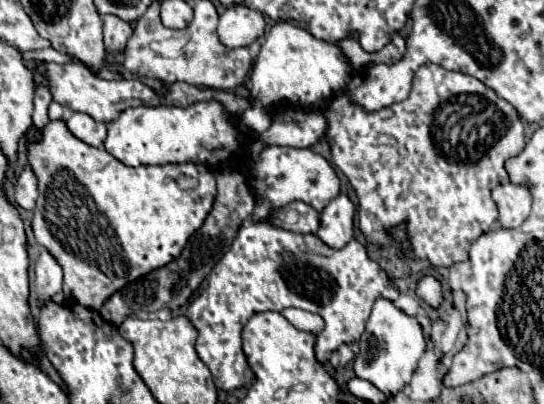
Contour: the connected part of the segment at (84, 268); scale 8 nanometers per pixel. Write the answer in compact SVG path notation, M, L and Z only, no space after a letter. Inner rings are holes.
M49 121L47 127L43 127L41 131L35 129L35 127L29 127L27 133L25 133L25 143L27 143L29 165L33 167L37 179L39 179L39 197L37 197L37 207L33 209L33 235L35 235L35 241L37 241L37 245L45 247L55 257L55 261L61 265L63 277L65 277L63 279L63 293L69 299L75 299L77 303L83 303L83 307L93 309L93 311L99 311L101 305L115 291L125 287L127 283L131 283L131 281L139 279L141 275L147 275L153 269L159 269L159 267L171 263L173 259L177 259L181 255L187 239L203 225L207 213L211 211L213 199L215 199L215 173L213 173L211 167L201 165L201 163L175 163L175 167L173 167L173 163L171 165L159 165L159 167L149 167L149 165L127 167L127 165L119 163L113 155L109 155L105 149L97 149L97 147L91 147L91 145L79 141L75 135L71 135L71 131L67 129L65 121ZM179 177L193 177L197 181L197 185L191 191L185 191L185 189L181 189L177 185Z

